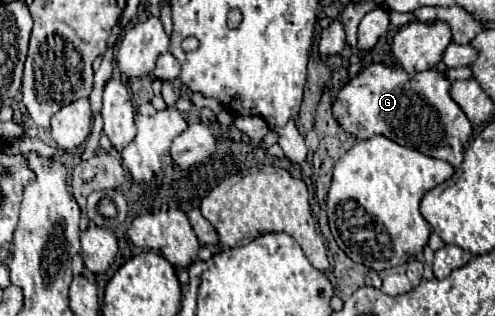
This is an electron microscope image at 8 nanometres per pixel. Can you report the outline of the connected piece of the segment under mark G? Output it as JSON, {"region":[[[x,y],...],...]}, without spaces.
{"region":[[[371,63],[337,91],[337,99],[333,101],[333,117],[339,127],[355,139],[383,135],[403,147],[443,159],[455,169],[461,165],[465,147],[473,135],[471,121],[451,97],[451,81],[445,71],[439,69],[409,75],[399,65],[389,67],[385,63]]]}

